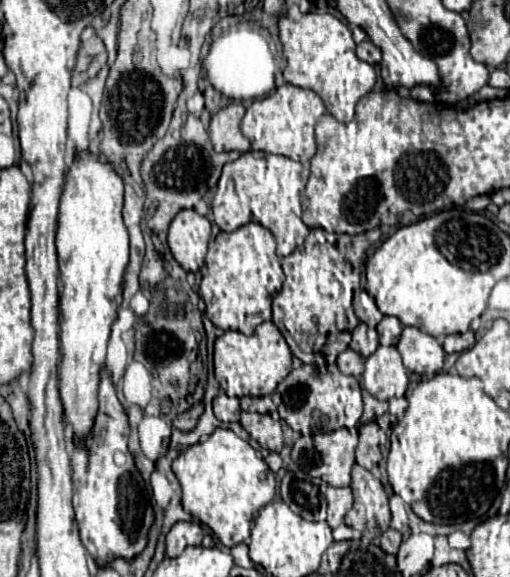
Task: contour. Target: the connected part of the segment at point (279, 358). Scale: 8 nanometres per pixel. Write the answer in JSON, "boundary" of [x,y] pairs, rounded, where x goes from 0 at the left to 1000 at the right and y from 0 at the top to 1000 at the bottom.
{"boundary":[[[535,558],[508,562],[492,582],[449,572],[422,589],[422,655],[449,686],[520,686],[571,645],[571,620],[571,607]]]}

